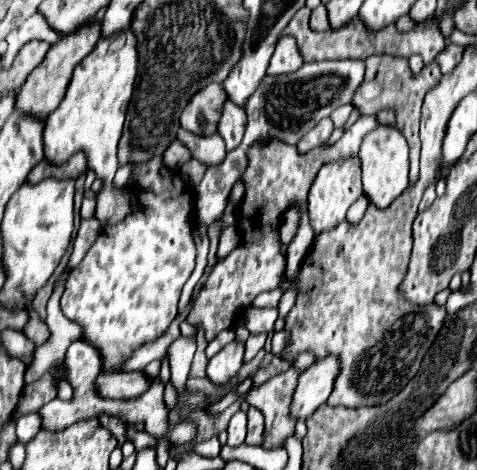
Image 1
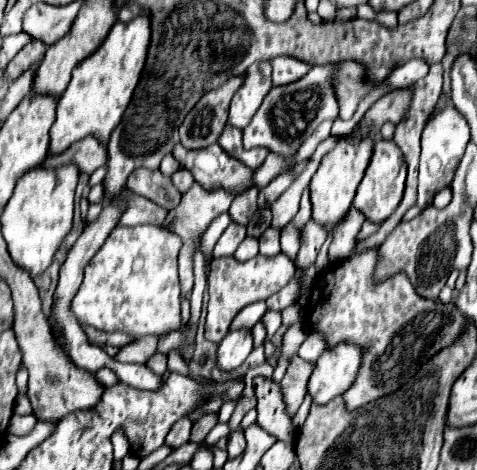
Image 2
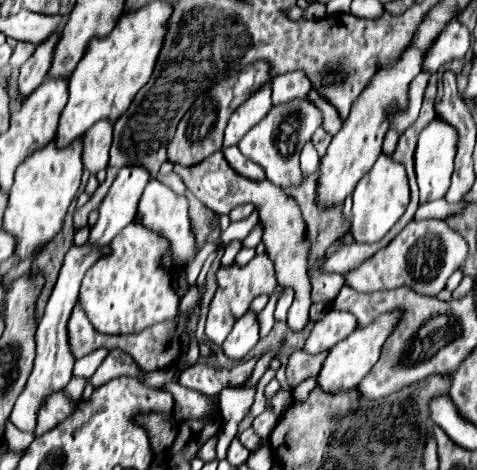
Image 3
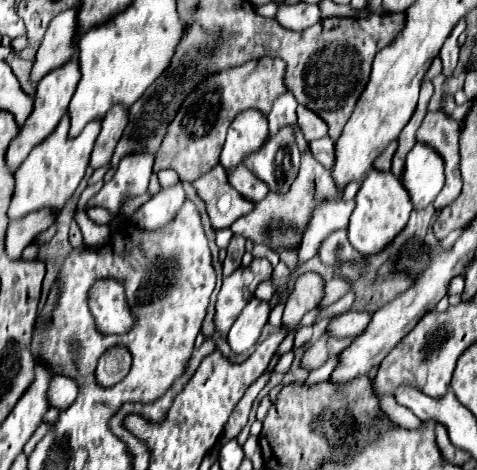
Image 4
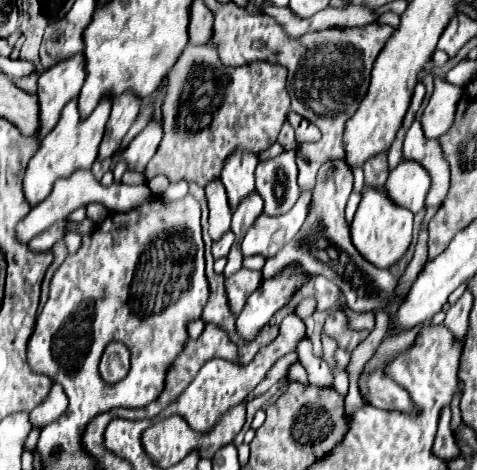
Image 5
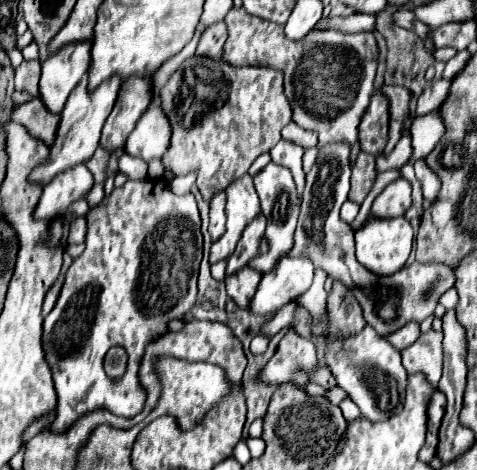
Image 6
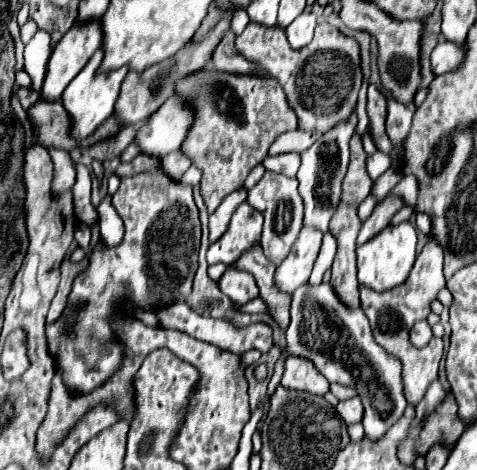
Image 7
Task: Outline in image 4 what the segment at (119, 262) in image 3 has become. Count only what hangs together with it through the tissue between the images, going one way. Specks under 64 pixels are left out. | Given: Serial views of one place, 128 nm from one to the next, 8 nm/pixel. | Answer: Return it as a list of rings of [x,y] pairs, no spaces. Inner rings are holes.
[[[98,278],[88,292],[88,306],[102,334],[126,334],[136,324],[136,316],[118,278]]]

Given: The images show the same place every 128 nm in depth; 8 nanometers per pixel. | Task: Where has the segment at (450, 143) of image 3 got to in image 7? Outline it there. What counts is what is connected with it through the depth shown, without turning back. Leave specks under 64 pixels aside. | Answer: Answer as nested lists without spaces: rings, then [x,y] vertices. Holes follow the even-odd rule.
[[[388,194],[384,200],[380,200],[374,208],[374,212],[370,214],[370,218],[366,222],[362,222],[362,230],[358,234],[358,244],[364,244],[366,240],[370,240],[374,234],[378,234],[380,230],[384,230],[392,216],[404,206],[404,200],[400,196]]]

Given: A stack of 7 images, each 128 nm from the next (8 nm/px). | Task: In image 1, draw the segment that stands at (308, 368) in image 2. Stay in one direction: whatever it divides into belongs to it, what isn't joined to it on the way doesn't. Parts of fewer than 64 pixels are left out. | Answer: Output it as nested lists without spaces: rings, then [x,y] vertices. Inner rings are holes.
[[[290,368],[290,370],[282,372],[282,374],[278,374],[278,376],[270,378],[270,380],[266,380],[264,384],[250,388],[250,390],[244,394],[237,395],[236,390],[229,392],[228,395],[211,405],[207,409],[207,412],[210,415],[219,414],[236,402],[238,398],[246,398],[246,402],[248,402],[250,406],[260,408],[260,410],[264,412],[264,416],[266,416],[266,430],[264,430],[264,444],[262,444],[262,448],[264,448],[264,450],[284,448],[284,442],[294,434],[294,424],[296,424],[296,420],[292,420],[292,418],[290,418],[290,412],[288,412],[288,404],[290,404],[290,398],[292,398],[292,388],[296,388],[296,380],[298,380],[298,370],[296,370],[296,368]]]

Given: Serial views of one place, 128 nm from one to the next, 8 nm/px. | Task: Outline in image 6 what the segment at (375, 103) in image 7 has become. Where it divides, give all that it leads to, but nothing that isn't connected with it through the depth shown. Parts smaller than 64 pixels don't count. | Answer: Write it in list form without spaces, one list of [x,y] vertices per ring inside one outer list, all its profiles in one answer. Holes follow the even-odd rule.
[[[384,86],[382,90],[390,98],[390,108],[392,108],[390,138],[388,138],[388,144],[384,150],[384,154],[390,154],[402,136],[402,128],[404,128],[406,118],[410,116],[410,104],[414,100],[414,94],[406,86]]]

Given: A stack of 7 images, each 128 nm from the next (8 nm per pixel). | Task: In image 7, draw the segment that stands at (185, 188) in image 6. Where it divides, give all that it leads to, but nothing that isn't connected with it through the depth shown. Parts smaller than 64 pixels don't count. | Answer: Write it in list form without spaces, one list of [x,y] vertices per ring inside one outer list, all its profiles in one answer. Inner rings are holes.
[[[192,165],[188,170],[186,170],[186,172],[184,172],[184,176],[182,176],[178,182],[180,182],[180,184],[186,184],[186,186],[198,186],[200,176],[202,176],[202,172],[196,170]]]

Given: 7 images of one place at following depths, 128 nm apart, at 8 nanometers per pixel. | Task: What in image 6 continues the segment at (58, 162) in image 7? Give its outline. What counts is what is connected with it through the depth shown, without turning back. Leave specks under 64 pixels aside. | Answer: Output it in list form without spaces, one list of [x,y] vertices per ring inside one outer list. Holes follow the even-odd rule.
[[[84,164],[70,168],[68,172],[60,172],[60,176],[56,176],[50,184],[44,186],[40,202],[34,210],[34,218],[50,222],[62,216],[72,202],[84,200],[92,186],[92,172]]]

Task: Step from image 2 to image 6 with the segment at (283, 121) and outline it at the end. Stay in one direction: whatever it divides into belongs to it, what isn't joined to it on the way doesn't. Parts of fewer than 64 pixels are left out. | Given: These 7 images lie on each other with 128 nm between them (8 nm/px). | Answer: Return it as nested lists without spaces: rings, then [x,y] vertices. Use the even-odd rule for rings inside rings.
[[[270,162],[264,170],[260,170],[254,176],[254,186],[260,196],[260,208],[262,214],[268,218],[268,232],[266,236],[272,236],[272,250],[286,250],[286,242],[292,240],[296,220],[298,220],[298,196],[296,196],[296,184],[292,178],[292,172],[276,162]]]

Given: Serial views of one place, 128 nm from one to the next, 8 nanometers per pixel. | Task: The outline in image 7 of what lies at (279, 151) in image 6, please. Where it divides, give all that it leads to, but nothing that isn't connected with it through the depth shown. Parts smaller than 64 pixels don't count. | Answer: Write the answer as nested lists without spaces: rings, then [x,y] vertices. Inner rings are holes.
[[[286,152],[286,154],[276,154],[276,156],[266,156],[262,164],[266,170],[280,172],[286,176],[296,176],[296,172],[300,168],[300,154]]]

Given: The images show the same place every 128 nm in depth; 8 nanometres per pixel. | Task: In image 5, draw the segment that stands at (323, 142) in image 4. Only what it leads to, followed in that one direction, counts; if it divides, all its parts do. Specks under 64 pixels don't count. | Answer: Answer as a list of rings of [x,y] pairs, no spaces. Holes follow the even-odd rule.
[[[328,160],[322,164],[318,172],[316,188],[312,192],[312,210],[308,212],[304,226],[288,246],[284,246],[276,256],[266,260],[262,274],[268,280],[284,266],[298,260],[304,272],[322,274],[328,280],[332,280],[336,286],[340,286],[340,290],[346,296],[348,308],[356,312],[364,312],[364,310],[378,312],[386,308],[386,304],[392,300],[392,294],[396,290],[396,278],[388,270],[368,264],[368,260],[364,260],[360,252],[356,252],[350,240],[348,222],[344,220],[344,206],[352,192],[352,180],[354,180],[352,170],[344,164],[344,160]]]

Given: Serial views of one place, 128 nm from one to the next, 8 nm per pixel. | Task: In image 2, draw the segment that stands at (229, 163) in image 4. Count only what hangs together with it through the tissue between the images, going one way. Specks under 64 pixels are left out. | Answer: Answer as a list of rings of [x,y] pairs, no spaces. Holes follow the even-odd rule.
[[[262,60],[252,64],[246,74],[242,76],[242,86],[236,90],[232,104],[230,104],[230,124],[236,128],[246,128],[250,118],[254,116],[256,108],[260,108],[260,100],[268,94],[268,88],[272,88],[270,80],[270,60]]]

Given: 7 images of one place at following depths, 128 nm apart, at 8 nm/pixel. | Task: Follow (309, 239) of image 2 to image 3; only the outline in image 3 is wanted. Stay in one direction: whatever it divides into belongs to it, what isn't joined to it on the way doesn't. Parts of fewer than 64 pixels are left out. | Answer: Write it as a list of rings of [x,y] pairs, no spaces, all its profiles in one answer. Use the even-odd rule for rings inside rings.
[[[214,152],[206,160],[192,164],[192,166],[182,166],[174,164],[174,172],[184,180],[188,190],[210,210],[216,214],[230,214],[232,208],[252,202],[260,210],[260,220],[264,222],[264,244],[266,244],[266,254],[274,260],[276,264],[276,276],[280,284],[292,286],[296,296],[294,304],[290,306],[288,312],[288,326],[292,330],[302,330],[308,322],[308,310],[312,306],[310,298],[310,280],[308,280],[308,256],[310,256],[310,240],[308,240],[308,228],[302,218],[300,206],[292,196],[288,196],[282,188],[276,188],[270,180],[260,180],[254,182],[250,178],[240,176],[232,166],[224,160],[222,152]]]

